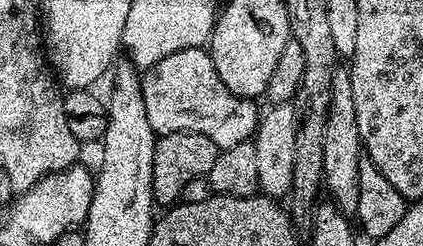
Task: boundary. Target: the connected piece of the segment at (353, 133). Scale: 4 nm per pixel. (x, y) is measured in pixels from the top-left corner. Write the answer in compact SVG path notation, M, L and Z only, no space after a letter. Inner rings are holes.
M346 65L332 73L332 101L328 105L328 125L324 125L324 180L329 198L343 213L354 213L360 201L360 157L364 154L360 129L356 125L356 105L352 101L352 77Z

